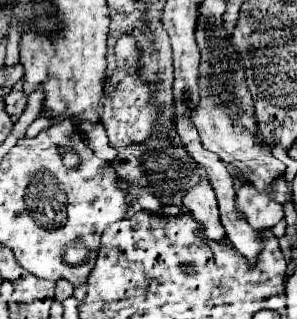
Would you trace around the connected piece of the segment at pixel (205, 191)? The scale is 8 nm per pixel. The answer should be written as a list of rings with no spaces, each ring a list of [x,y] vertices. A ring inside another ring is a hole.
[[[202,176],[202,182],[194,186],[194,190],[188,190],[184,194],[184,210],[192,214],[192,218],[200,224],[208,240],[220,242],[226,238],[224,226],[218,216],[218,204],[216,204],[216,194],[212,186],[208,184],[206,176]]]

